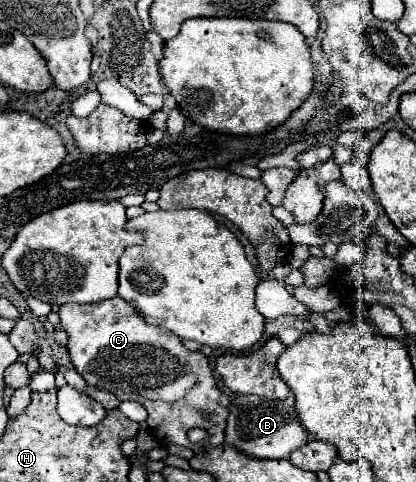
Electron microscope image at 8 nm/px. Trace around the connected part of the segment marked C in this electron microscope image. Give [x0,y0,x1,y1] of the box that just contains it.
[59,296,229,452]

